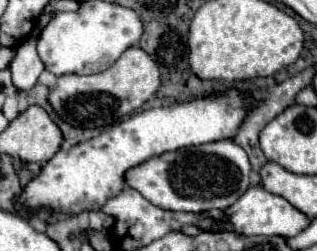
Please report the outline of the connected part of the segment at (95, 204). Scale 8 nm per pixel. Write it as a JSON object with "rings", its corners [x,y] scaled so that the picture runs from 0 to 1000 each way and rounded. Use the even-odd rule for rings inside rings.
{"rings":[[[719,359],[707,382],[669,382],[650,398],[612,390],[536,430],[454,438],[360,502],[347,526],[322,526],[315,542],[252,566],[221,598],[183,598],[183,614],[139,653],[132,685],[76,749],[69,821],[101,837],[132,837],[151,821],[164,837],[221,853],[315,837],[322,805],[334,805],[347,773],[372,773],[372,757],[391,749],[391,685],[410,661],[435,661],[435,645],[454,645],[461,629],[562,598],[574,582],[625,582],[675,558],[738,550],[751,470],[763,470],[763,390],[789,382]]]}

